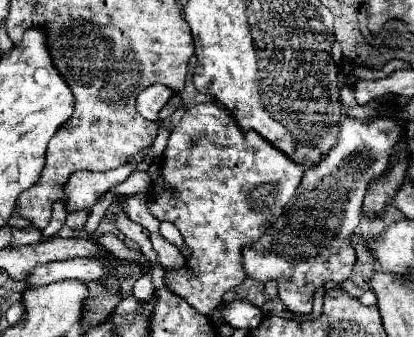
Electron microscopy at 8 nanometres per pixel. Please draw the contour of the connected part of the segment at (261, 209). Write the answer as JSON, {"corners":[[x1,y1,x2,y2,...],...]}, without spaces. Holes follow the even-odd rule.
{"corners":[[201,103,187,109,183,119,173,129,163,153,163,189,153,193,149,201,151,215,157,217,157,221,171,221,181,231,185,245,191,249,191,255,183,267,165,271,165,285,169,291,183,297,197,313,209,317,211,311,221,305,221,297,247,279,241,251,257,243,265,229,283,213,285,205,295,195,303,171,305,165,285,159,281,151,269,147,269,143,265,143,255,131,241,135,237,123,219,105],[191,139,197,143,191,145]]}

